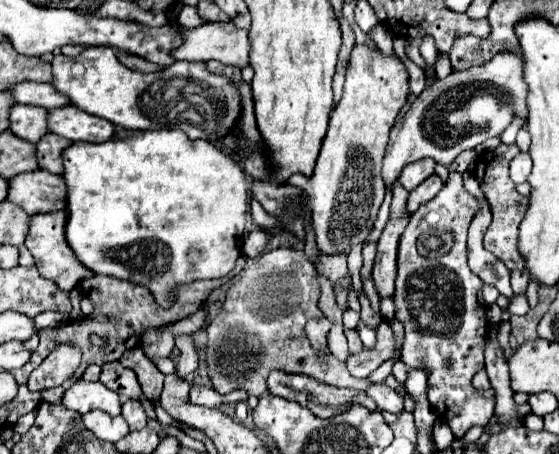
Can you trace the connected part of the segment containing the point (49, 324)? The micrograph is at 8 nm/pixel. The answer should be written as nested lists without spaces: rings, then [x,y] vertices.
[[[45,311],[34,318],[36,330],[54,328],[67,322],[67,316],[56,311]]]

